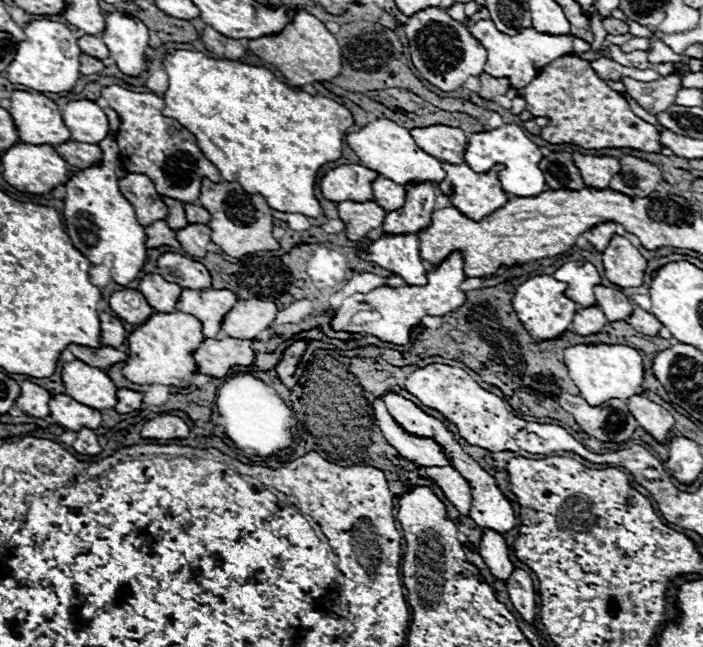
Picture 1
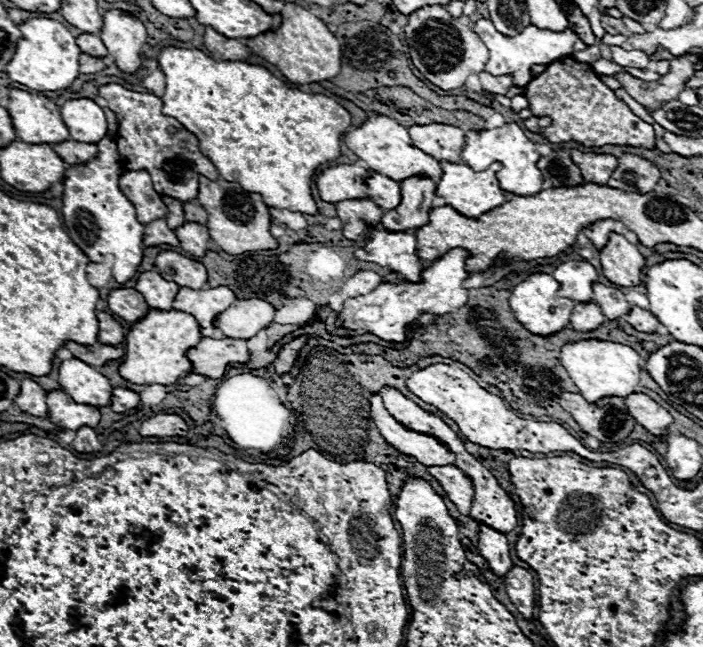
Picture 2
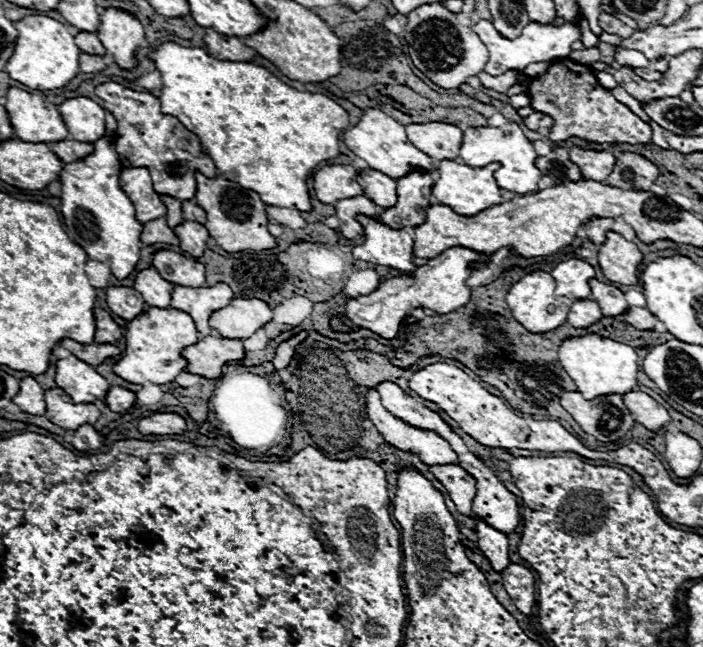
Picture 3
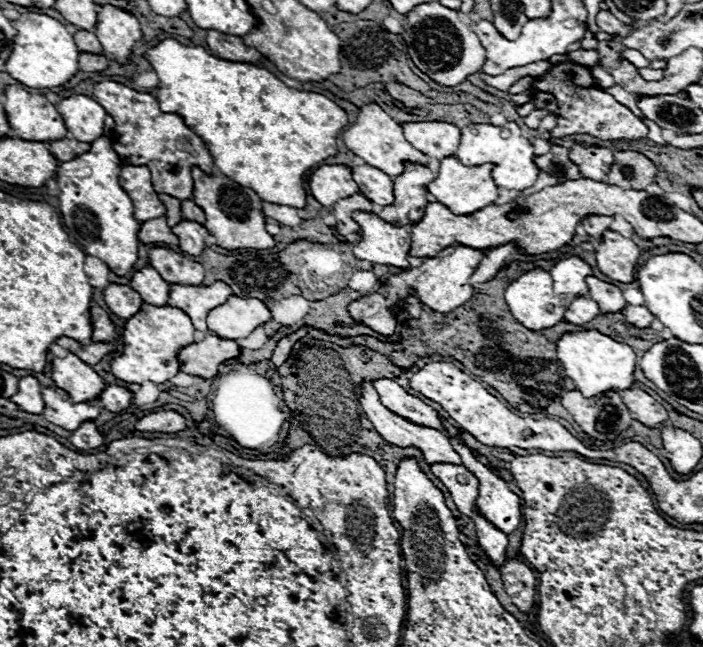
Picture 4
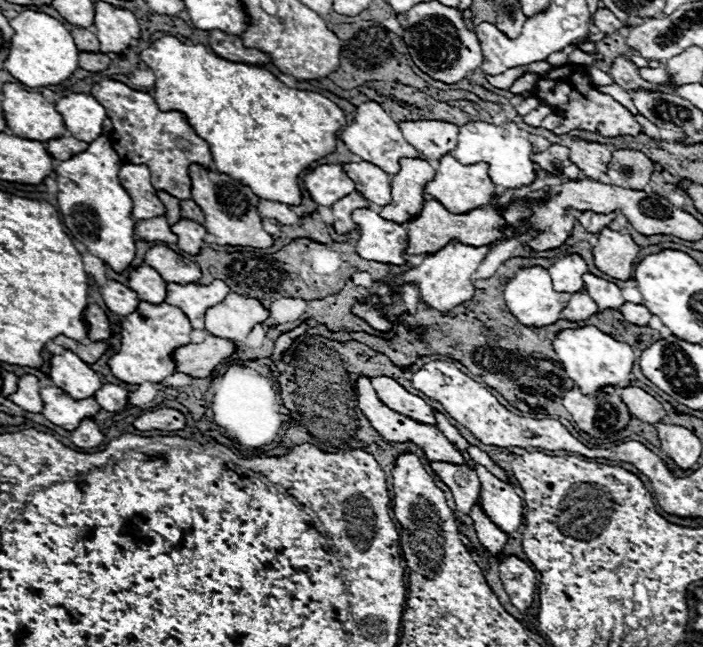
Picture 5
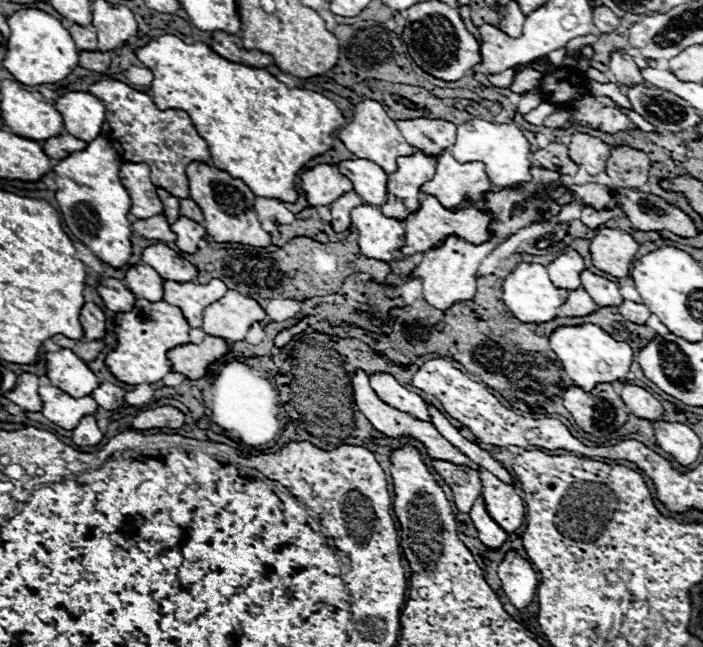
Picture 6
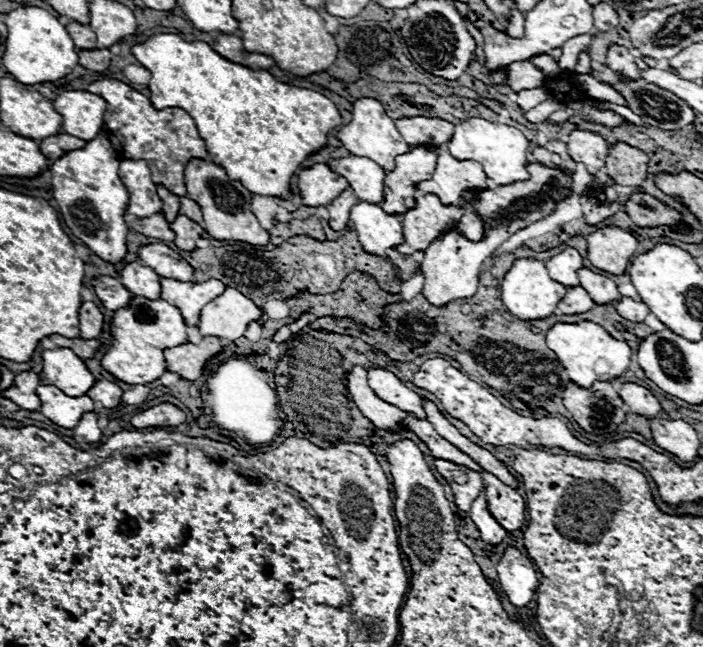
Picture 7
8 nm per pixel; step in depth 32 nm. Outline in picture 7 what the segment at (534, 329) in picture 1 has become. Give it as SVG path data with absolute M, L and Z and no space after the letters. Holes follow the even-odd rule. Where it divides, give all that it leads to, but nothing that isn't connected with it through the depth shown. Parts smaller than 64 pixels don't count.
M534 258L514 260L512 268L506 272L506 276L500 282L500 290L502 290L502 302L506 310L510 310L520 320L534 320L534 318L550 316L556 310L558 300L566 294L566 288L548 276L544 262L534 260Z

